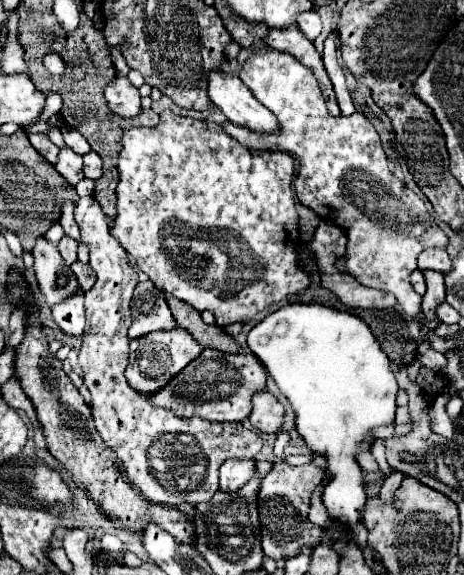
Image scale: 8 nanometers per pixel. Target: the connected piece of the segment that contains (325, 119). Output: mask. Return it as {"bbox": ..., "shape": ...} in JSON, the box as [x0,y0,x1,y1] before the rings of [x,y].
{"bbox":[222,47,448,319],"shape":[[[260,47],[246,59],[238,77],[244,79],[244,85],[250,87],[252,95],[276,115],[280,129],[278,135],[254,135],[248,129],[238,127],[230,121],[222,123],[222,129],[248,149],[266,151],[268,141],[272,141],[276,149],[294,155],[298,159],[298,175],[294,179],[296,197],[320,219],[338,225],[346,233],[348,239],[344,253],[346,273],[350,273],[354,279],[358,279],[358,283],[366,287],[392,293],[402,305],[402,309],[416,319],[422,301],[422,297],[414,293],[410,283],[410,273],[416,269],[416,257],[428,247],[448,247],[448,237],[434,219],[428,219],[424,201],[392,175],[392,171],[388,169],[388,159],[382,149],[380,137],[372,127],[372,123],[362,113],[352,113],[348,117],[332,117],[326,109],[314,73],[308,67],[304,67],[298,59],[294,59],[290,53],[276,51],[272,47]]]}

